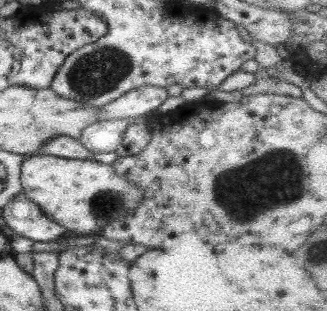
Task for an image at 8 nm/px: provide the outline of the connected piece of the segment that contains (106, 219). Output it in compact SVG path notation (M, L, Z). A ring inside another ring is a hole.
M32 155L21 163L22 193L34 202L42 213L62 226L67 235L98 234L114 219L132 212L144 200L144 192L114 173L110 164L91 160L73 160L47 155Z

